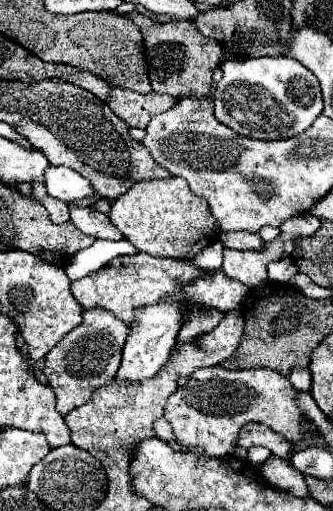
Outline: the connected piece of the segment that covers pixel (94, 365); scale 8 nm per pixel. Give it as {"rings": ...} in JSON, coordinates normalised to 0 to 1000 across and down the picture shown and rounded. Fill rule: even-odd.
{"rings":[[[273,603],[249,611],[249,630],[225,646],[213,646],[189,661],[189,669],[159,681],[159,689],[135,697],[129,728],[171,775],[171,806],[183,814],[255,791],[285,759],[339,744],[363,712],[363,689],[381,654],[387,642],[369,626],[351,626],[351,618],[315,611],[315,603]]]}

